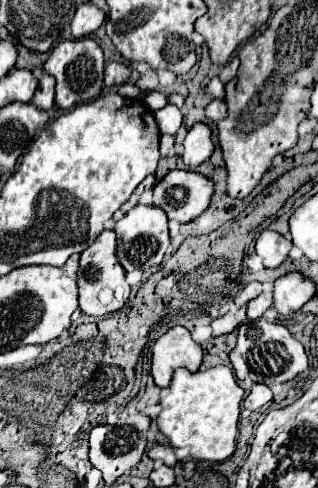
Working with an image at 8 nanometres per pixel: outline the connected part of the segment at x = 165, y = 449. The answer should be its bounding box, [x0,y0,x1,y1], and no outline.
[147,445,177,467]

